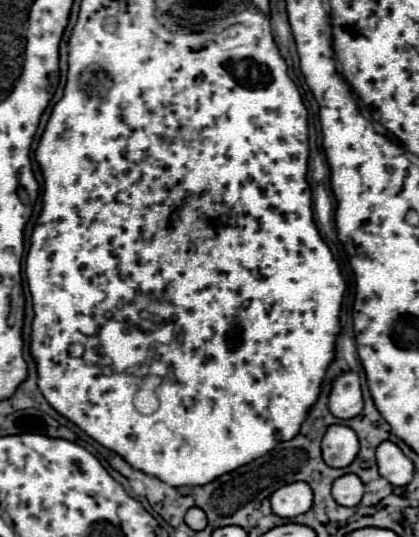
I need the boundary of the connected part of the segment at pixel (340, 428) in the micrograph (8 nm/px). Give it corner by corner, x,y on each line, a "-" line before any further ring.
331,425
321,443
323,459
329,467
343,469
357,457
359,439
347,425

